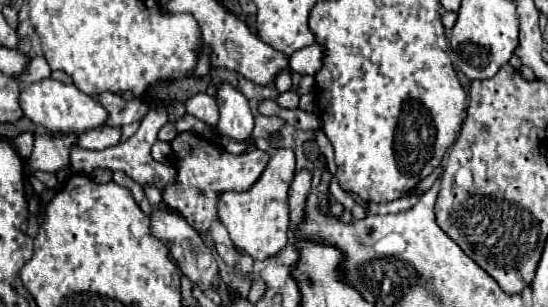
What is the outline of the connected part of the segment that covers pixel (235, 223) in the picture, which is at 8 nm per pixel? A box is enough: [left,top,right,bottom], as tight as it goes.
[218,135,296,260]

